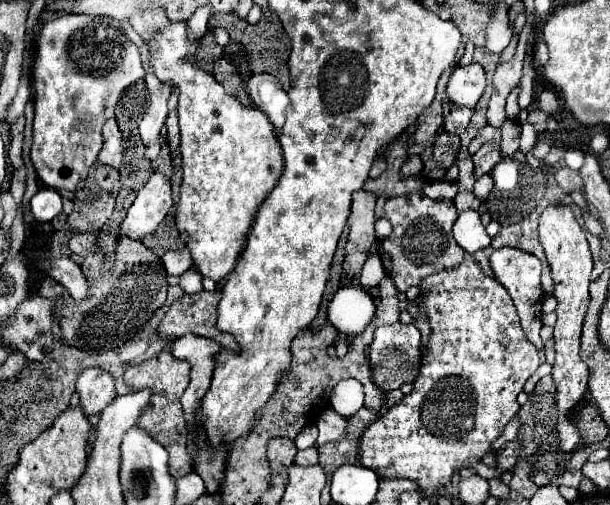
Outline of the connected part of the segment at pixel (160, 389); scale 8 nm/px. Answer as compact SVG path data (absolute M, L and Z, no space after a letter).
M158 353L156 357L148 359L140 365L134 365L134 367L126 369L126 373L124 373L124 381L126 381L126 385L130 385L132 391L140 391L140 389L152 391L152 403L150 403L148 411L144 411L144 415L140 415L138 425L144 431L148 431L160 445L164 445L164 449L170 455L170 473L176 479L184 477L186 473L192 471L192 459L186 449L188 431L186 431L186 421L182 417L182 405L180 405L180 395L188 387L188 379L190 379L188 363L176 359L172 353Z

